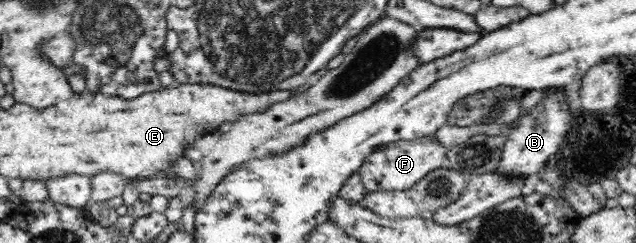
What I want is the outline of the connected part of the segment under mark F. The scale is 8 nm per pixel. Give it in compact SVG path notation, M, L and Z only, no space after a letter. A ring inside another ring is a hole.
M436 135L409 141L399 140L372 151L365 157L358 173L368 192L410 190L418 181L428 176L428 173L446 167L448 151L442 142L438 142Z

